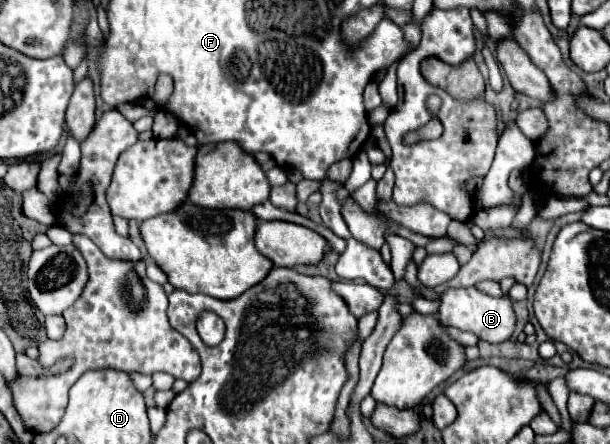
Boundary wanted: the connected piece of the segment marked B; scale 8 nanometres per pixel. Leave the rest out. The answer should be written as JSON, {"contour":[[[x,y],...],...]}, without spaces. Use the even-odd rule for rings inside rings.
{"contour":[[[505,278],[500,282],[503,292],[502,298],[492,298],[488,294],[478,292],[476,288],[468,288],[468,290],[446,290],[440,298],[440,310],[438,310],[438,318],[442,320],[442,324],[448,326],[456,326],[460,330],[468,330],[472,334],[476,334],[480,340],[486,340],[490,344],[500,344],[510,340],[510,336],[514,334],[516,328],[516,314],[512,308],[512,302],[508,298],[508,290],[515,283],[512,278]]]}

